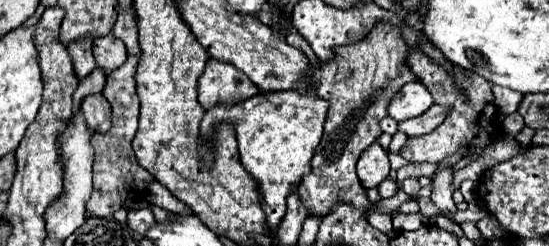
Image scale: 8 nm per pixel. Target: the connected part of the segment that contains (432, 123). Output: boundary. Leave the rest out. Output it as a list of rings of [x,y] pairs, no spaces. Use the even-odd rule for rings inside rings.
[[[432,105],[426,113],[414,117],[414,119],[406,119],[406,121],[400,121],[398,123],[398,131],[400,133],[406,133],[408,137],[412,135],[426,135],[430,131],[434,131],[446,117],[448,109],[442,107],[442,105]]]

